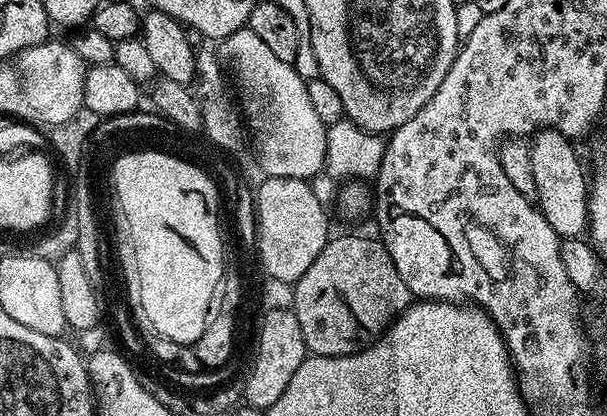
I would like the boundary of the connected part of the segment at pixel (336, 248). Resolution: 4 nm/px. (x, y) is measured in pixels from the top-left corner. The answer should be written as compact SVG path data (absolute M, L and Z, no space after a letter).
M334 235L325 249L311 262L307 274L292 285L291 310L299 318L299 330L303 330L303 342L314 356L350 356L353 352L373 343L390 323L397 319L411 303L407 282L399 278L395 262L380 239L368 240L365 236Z

